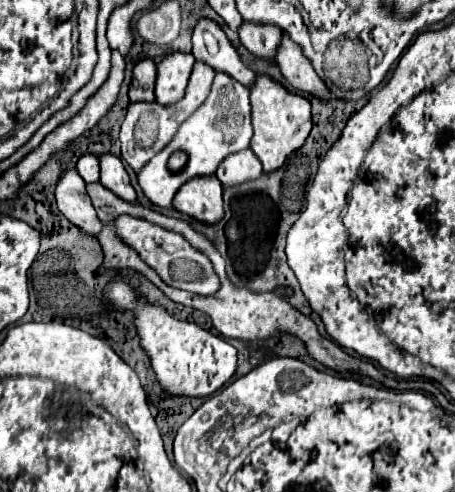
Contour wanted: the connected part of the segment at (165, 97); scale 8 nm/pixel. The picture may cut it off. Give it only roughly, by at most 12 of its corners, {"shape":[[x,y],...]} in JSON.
{"shape":[[175,52],[157,64],[155,96],[171,106],[183,98],[195,58]]}

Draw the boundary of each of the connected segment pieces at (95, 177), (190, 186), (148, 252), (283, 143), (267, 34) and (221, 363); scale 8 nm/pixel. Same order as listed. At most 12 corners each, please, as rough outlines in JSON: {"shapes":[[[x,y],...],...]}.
{"shapes":[[[81,156],[77,172],[87,184],[99,182],[99,158]],[[215,176],[195,178],[175,194],[173,208],[197,222],[223,218]],[[131,216],[115,234],[167,286],[219,290],[209,258],[181,234]],[[267,76],[251,88],[251,150],[279,170],[311,132],[311,104]],[[243,22],[239,40],[255,58],[277,64],[281,30]],[[125,282],[105,290],[131,310],[157,380],[205,398],[235,372],[237,350],[147,304]]]}

